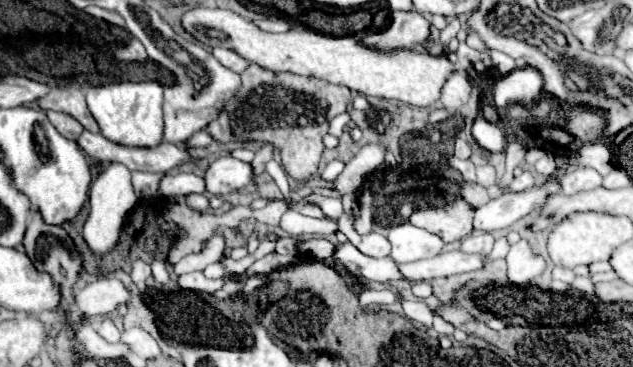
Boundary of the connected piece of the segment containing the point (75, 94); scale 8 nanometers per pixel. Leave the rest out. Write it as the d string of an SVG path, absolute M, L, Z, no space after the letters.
M71 86L71 88L61 88L61 90L53 90L47 96L37 100L37 106L43 110L55 110L55 112L65 112L69 116L73 116L75 120L79 120L83 124L85 130L99 134L99 126L95 122L95 118L91 116L87 104L85 104L85 96L79 88Z

